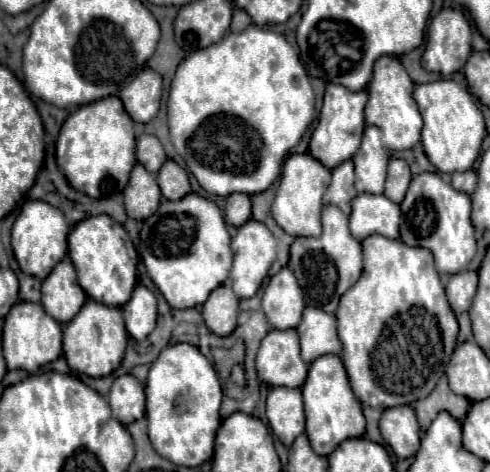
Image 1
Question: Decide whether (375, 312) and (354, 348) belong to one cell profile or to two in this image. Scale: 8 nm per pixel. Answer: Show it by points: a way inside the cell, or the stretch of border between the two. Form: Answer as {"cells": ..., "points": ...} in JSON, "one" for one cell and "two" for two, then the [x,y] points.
{"cells":"one","points":[[351,347]]}

